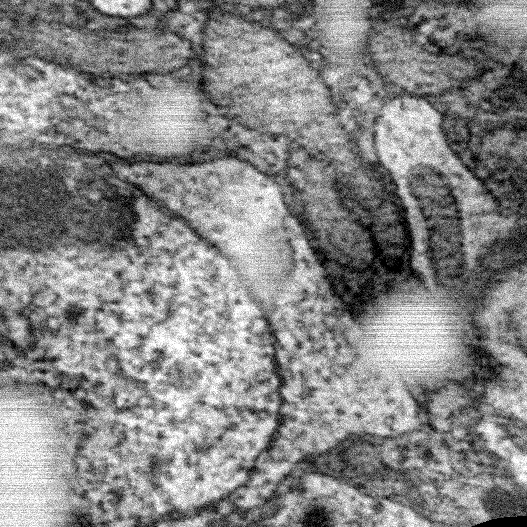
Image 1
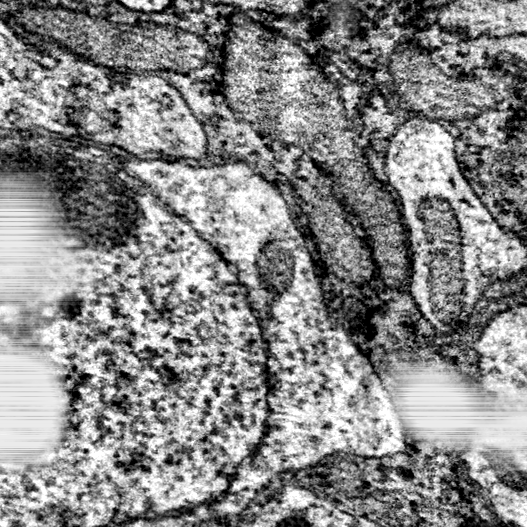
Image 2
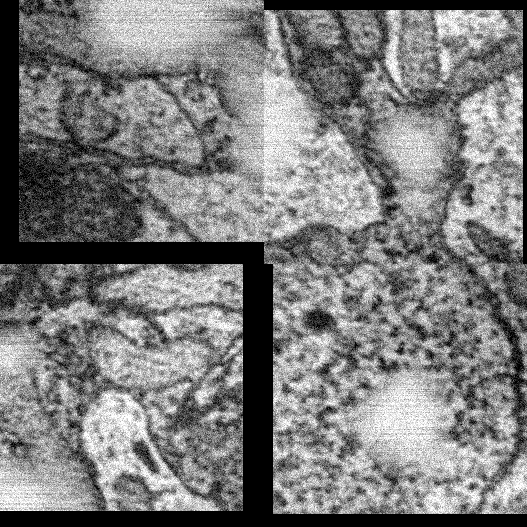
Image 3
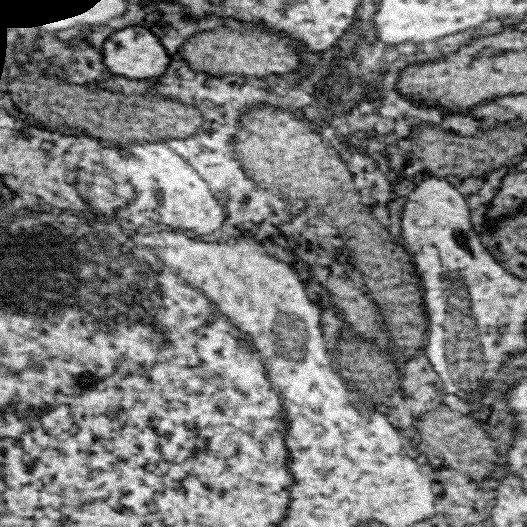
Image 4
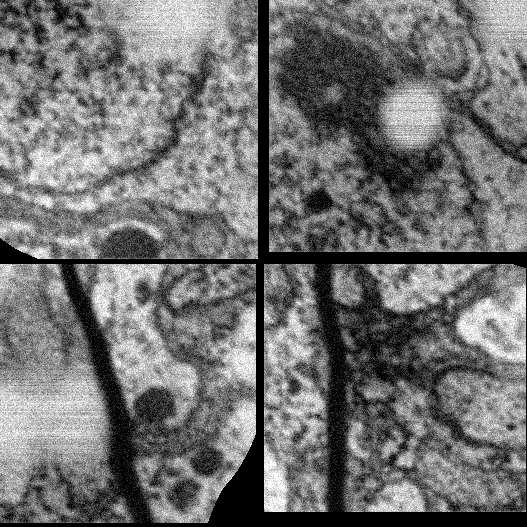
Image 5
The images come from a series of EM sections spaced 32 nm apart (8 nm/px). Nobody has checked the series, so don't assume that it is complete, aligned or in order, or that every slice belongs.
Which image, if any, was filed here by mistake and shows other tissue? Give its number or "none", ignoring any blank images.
none

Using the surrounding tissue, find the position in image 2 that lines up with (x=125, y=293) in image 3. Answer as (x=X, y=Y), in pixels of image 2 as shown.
(x=436, y=24)

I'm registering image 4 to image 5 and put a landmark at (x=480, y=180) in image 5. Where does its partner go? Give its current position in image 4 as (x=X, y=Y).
(x=205, y=284)

